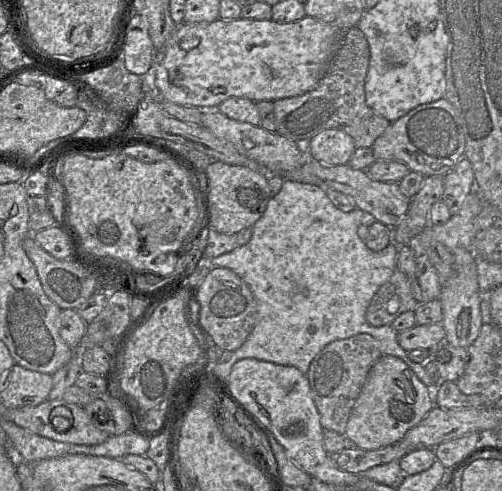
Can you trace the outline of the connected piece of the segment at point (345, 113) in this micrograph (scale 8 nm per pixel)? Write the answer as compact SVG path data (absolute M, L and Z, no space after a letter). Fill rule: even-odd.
M358 26L338 32L334 52L317 86L303 94L274 101L277 133L298 141L311 139L324 129L336 128L349 134L358 147L371 147L391 122L376 114L365 100L365 79L370 61L370 48Z

